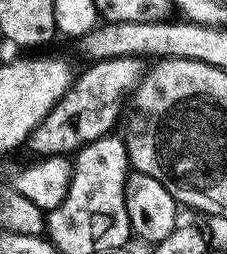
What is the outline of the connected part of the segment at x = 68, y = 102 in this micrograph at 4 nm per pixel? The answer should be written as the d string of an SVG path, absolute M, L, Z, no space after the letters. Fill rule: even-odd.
M138 55L92 62L92 67L85 68L80 77L78 74L63 100L35 126L29 136L29 147L45 157L67 157L95 139L112 134L116 130L115 122L123 111L123 102L134 96L136 88L149 71L148 64L143 63L146 62Z

